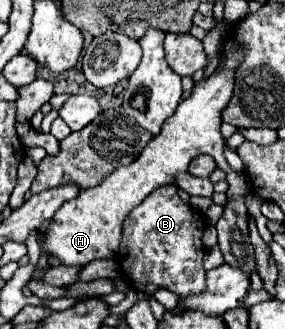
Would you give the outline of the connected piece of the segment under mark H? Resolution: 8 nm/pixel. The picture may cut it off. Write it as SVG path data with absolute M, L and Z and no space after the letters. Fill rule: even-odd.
M231 50L225 58L225 64L221 64L211 78L197 82L193 86L191 96L179 102L175 114L163 124L161 132L153 136L153 140L143 148L141 156L133 164L117 168L117 172L107 176L95 188L81 190L77 198L65 202L61 210L55 212L53 222L43 240L45 254L57 256L65 266L83 266L93 260L113 258L119 248L125 216L135 206L139 206L145 200L145 196L149 196L153 190L165 184L173 184L173 176L185 172L189 162L199 154L213 156L217 167L225 172L226 180L229 182L227 198L249 194L247 176L233 171L225 159L225 139L219 132L221 112L229 102L229 96L233 94L233 72L237 64L241 64L241 50Z

